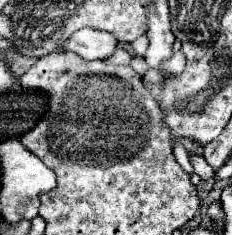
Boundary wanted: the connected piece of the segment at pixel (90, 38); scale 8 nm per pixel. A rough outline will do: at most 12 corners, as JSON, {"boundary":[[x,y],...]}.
{"boundary":[[81,28],[63,44],[83,60],[109,58],[119,40]]}

